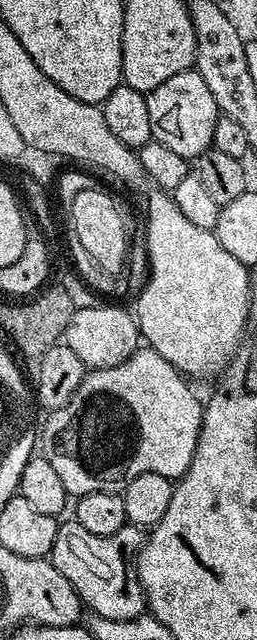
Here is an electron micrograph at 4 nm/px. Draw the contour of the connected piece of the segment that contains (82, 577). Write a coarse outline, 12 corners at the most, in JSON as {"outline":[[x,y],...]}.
{"outline":[[73,518],[48,559],[95,617],[147,611],[138,580],[143,529],[111,536]]}

